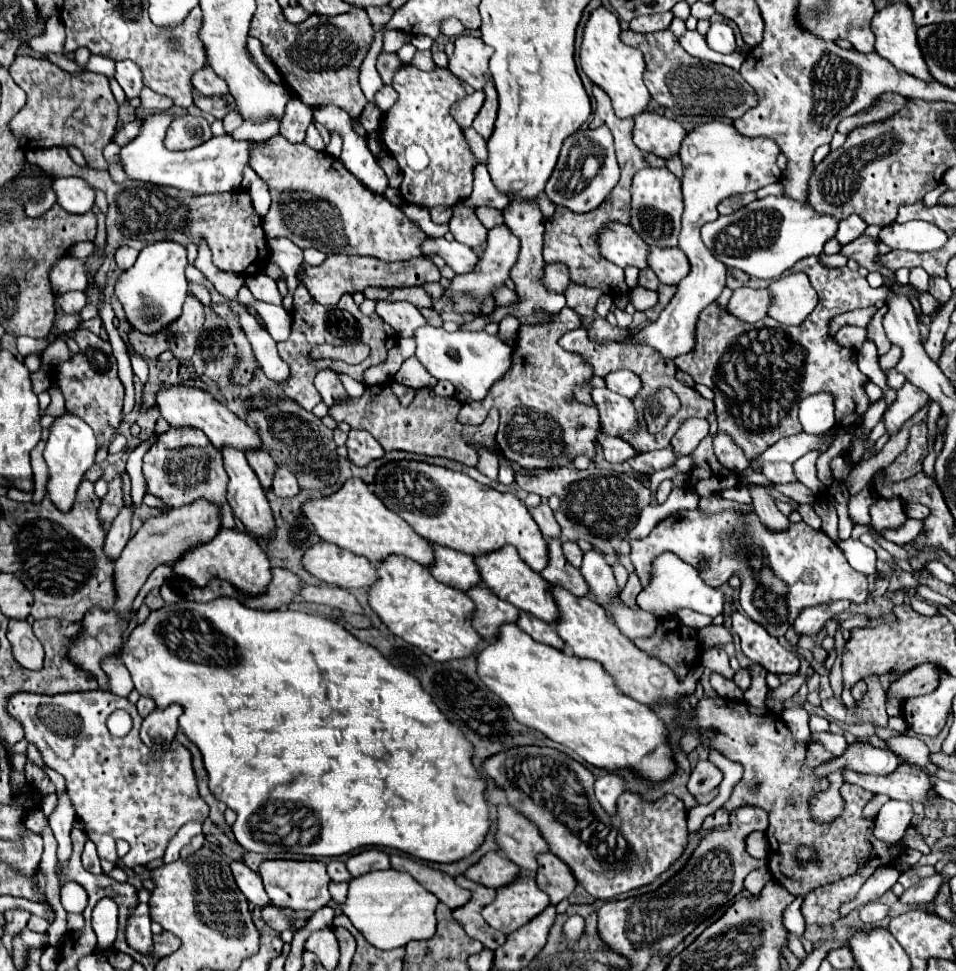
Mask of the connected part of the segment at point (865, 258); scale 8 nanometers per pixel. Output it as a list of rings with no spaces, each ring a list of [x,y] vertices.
[[[858,237],[854,239],[852,243],[846,243],[842,245],[840,249],[842,255],[846,255],[848,259],[854,259],[860,267],[866,267],[868,271],[880,271],[884,277],[888,277],[890,281],[896,281],[894,279],[894,273],[892,271],[886,271],[886,269],[878,269],[874,265],[874,257],[876,257],[876,239],[872,237]]]

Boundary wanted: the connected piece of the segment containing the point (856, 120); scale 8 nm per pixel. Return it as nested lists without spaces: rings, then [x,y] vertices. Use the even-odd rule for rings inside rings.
[[[884,93],[882,97],[878,97],[874,101],[874,105],[866,111],[860,111],[858,115],[852,115],[848,119],[844,119],[840,125],[838,125],[838,133],[842,135],[848,135],[852,129],[860,127],[860,125],[868,125],[868,123],[878,123],[878,121],[884,121],[884,119],[890,119],[892,115],[896,115],[902,107],[906,105],[906,99],[902,99],[900,95],[896,93]]]

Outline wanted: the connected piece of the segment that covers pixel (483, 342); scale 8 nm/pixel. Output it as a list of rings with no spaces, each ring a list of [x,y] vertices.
[[[424,325],[416,333],[416,353],[414,357],[424,365],[424,369],[436,377],[436,379],[446,379],[456,387],[458,399],[462,403],[466,401],[476,401],[482,399],[490,385],[506,373],[506,367],[510,367],[510,353],[512,347],[502,343],[498,335],[488,335],[486,331],[454,331],[448,333],[442,327],[432,327]]]

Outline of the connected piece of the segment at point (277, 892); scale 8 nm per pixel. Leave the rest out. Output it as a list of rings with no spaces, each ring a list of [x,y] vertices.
[[[266,860],[260,865],[258,875],[264,881],[264,889],[272,901],[272,905],[276,905],[276,907],[288,907],[294,911],[314,913],[330,901],[330,893],[328,893],[330,877],[326,873],[326,863],[322,863],[322,861]]]

